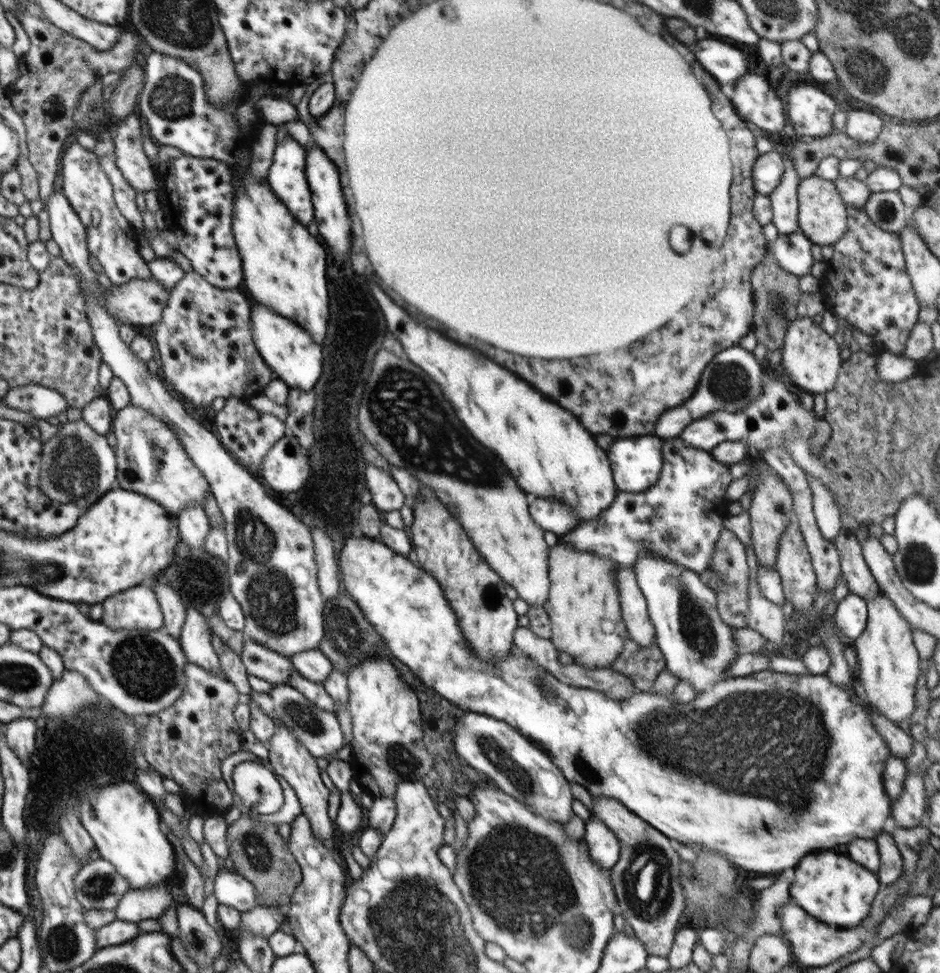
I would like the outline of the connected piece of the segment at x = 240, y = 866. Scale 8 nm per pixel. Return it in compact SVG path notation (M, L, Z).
M242 815L227 827L229 856L235 870L255 886L256 902L273 906L281 901L288 906L295 888L302 880L301 866L289 849L289 844L278 833L277 825L264 823Z

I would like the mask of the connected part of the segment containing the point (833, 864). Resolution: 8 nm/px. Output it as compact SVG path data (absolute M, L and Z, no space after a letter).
M820 852L803 856L795 868L796 880L789 888L790 900L802 906L810 916L820 922L838 928L852 928L861 925L868 919L872 901L882 888L877 873L872 874L864 866L852 862L846 854Z

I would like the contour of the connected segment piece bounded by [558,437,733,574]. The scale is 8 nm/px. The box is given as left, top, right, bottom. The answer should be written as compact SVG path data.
M674 437L669 439L663 439L662 443L662 454L663 454L663 465L658 480L654 483L654 486L650 486L650 489L644 490L641 493L634 494L624 491L618 491L615 496L614 502L604 510L604 513L596 519L596 521L585 521L580 523L574 530L568 532L566 535L558 536L560 539L565 539L565 542L569 542L572 546L576 546L578 551L586 551L598 555L598 557L608 558L614 563L618 563L618 566L625 566L632 568L634 563L638 561L638 553L654 553L654 555L662 556L662 559L676 563L680 567L684 567L686 570L690 570L695 573L702 574L710 567L710 559L712 559L712 553L714 553L714 546L720 533L724 530L722 526L722 518L727 513L726 504L724 501L725 492L730 486L730 482L733 481L732 475L730 474L730 466L719 461L710 451L694 448L688 444L685 444L680 437Z

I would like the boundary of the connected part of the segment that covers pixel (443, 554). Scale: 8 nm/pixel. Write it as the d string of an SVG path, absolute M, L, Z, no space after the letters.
M423 483L420 486L420 493L416 499L410 502L414 511L414 523L408 531L410 540L413 544L413 560L417 566L430 573L442 587L446 600L451 609L458 617L458 622L462 628L462 633L466 636L466 641L470 647L482 660L499 660L503 658L514 646L514 631L518 629L519 616L512 606L513 600L506 595L504 589L505 581L482 559L482 556L476 551L476 547L466 535L458 519L448 511L446 506L440 503L436 493Z

